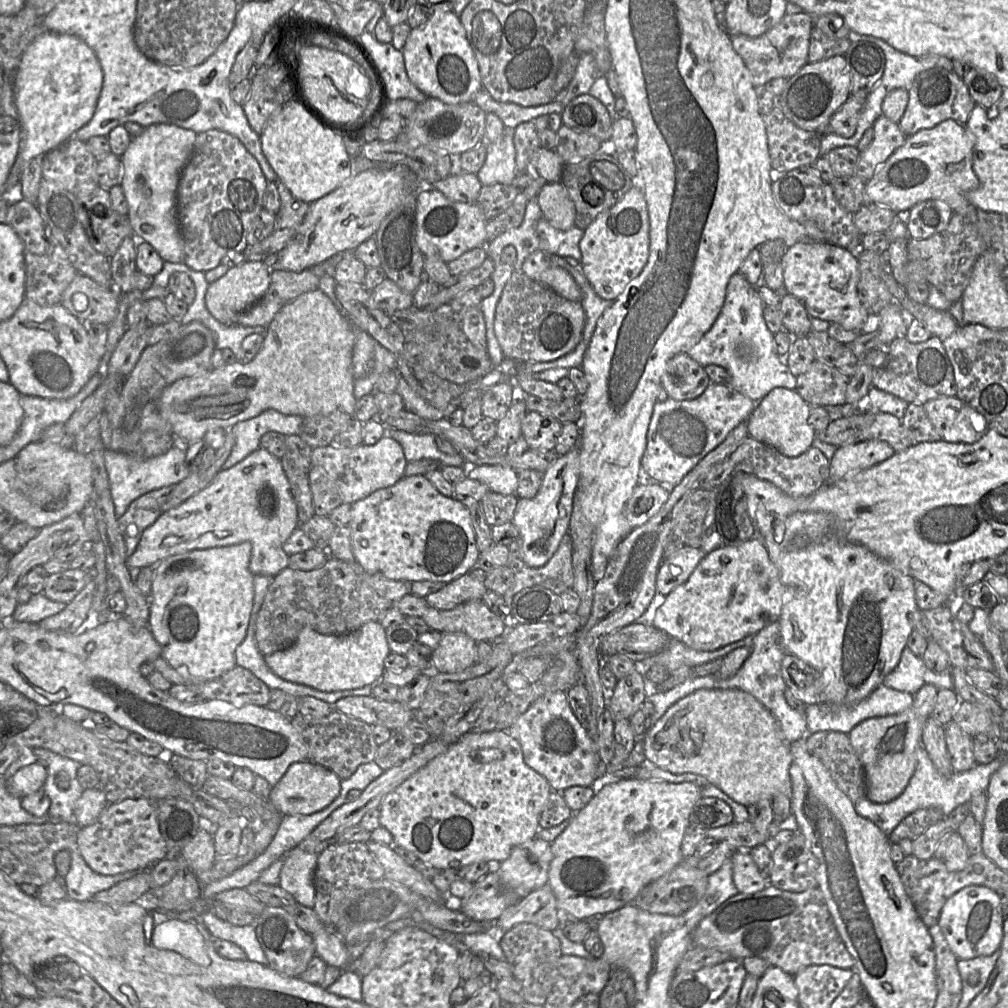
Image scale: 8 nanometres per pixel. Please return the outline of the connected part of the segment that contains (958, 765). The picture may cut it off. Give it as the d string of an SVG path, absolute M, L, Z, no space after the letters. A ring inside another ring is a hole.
M954 721L944 726L944 736L954 772L964 772L977 763L973 753L973 738Z

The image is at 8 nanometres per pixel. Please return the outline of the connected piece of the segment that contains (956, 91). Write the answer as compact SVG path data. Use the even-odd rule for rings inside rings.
M935 67L918 74L909 90L909 101L899 127L907 137L921 129L930 129L944 120L952 119L962 125L967 124L975 107L975 102L963 79L954 70Z

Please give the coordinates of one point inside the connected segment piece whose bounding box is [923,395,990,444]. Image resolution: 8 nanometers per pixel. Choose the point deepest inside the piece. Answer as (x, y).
(949, 416)

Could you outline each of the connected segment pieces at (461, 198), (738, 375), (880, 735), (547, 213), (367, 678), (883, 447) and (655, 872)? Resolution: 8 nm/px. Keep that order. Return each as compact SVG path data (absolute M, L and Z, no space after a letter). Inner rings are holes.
M462 172L458 175L449 175L438 181L433 185L433 188L452 201L470 204L476 203L482 186L476 174Z
M742 273L733 274L726 288L725 301L712 327L687 354L703 367L714 364L725 368L730 374L729 385L754 402L760 401L770 391L783 387L795 389L794 376L775 347L774 334L768 329L763 310L765 304L755 286Z
M925 684L913 695L913 703L905 711L895 715L868 718L848 733L850 743L864 769L865 797L871 802L890 802L907 787L916 769L916 749L921 745L922 729L931 717L937 693L938 689L934 685Z
M561 182L546 183L537 198L543 217L554 228L565 231L575 226L575 205Z
M369 621L359 629L342 635L324 635L310 627L303 627L295 642L288 648L265 655L267 666L279 677L294 683L304 684L321 691L341 691L374 685L381 680L384 660L389 655L385 629L379 621Z
M866 440L838 447L829 460L829 476L826 483L834 483L849 474L879 464L894 453L895 450L881 440Z
M628 778L621 780L605 780L596 788L594 797L580 811L575 812L566 829L551 843L553 859L548 872L548 886L556 897L558 910L564 917L575 920L595 920L602 915L614 912L619 908L632 904L641 890L652 881L683 862L681 843L687 827L689 816L696 801L701 797L701 787L691 782L669 783L663 780L640 780Z

